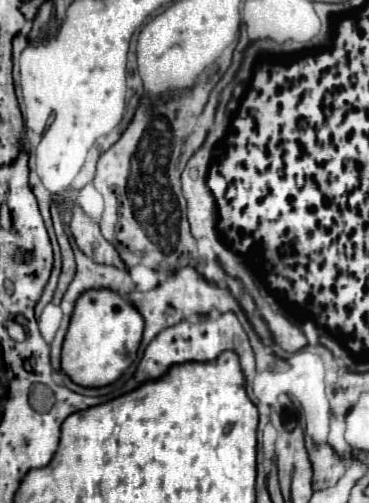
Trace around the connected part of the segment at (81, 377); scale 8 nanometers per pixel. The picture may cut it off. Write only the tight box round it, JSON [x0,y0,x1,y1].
[61,290,143,386]

